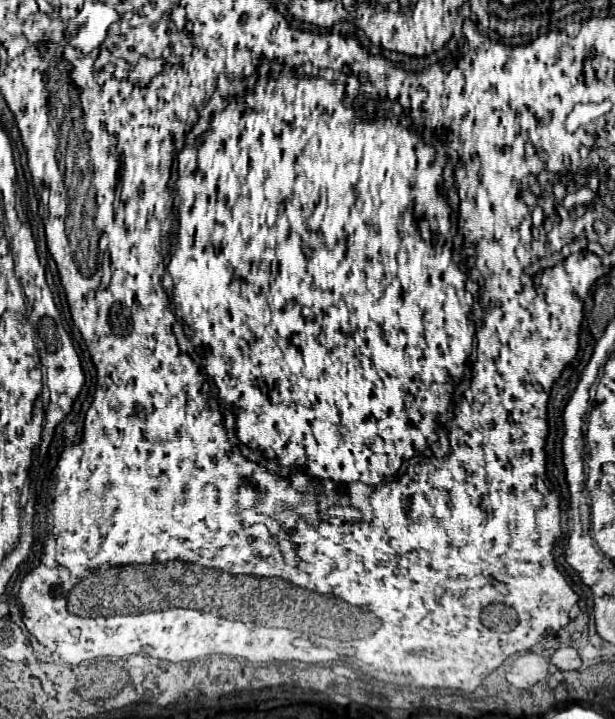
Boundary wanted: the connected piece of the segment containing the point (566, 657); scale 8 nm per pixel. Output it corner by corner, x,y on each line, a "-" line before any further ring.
567,646
567,648
555,650
555,654
551,656
551,664
555,664
559,670
579,670
581,658
575,648

